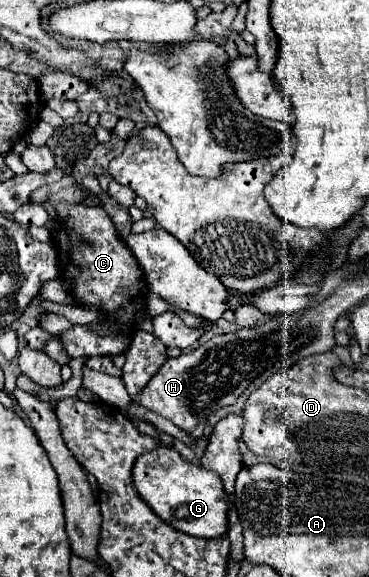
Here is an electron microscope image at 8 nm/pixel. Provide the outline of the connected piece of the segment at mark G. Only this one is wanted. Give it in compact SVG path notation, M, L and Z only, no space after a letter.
M159 445L155 451L145 453L135 461L133 481L147 505L151 505L151 509L173 529L205 539L227 535L229 497L225 493L221 477L215 471L193 465L171 447Z

